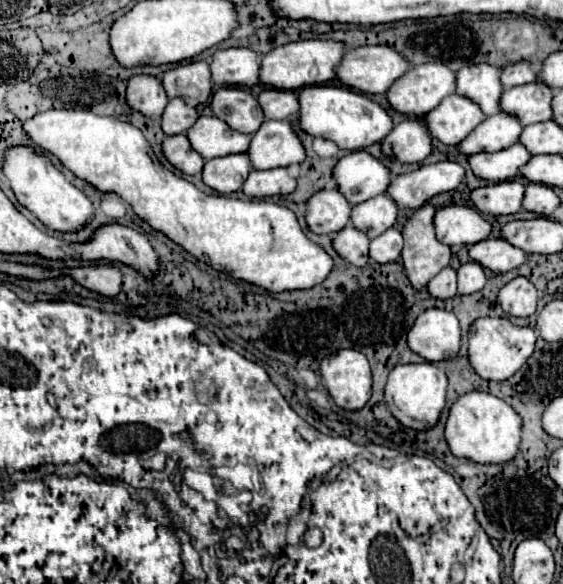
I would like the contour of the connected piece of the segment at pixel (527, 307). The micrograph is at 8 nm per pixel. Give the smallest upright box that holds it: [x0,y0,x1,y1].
[499,276,537,316]

